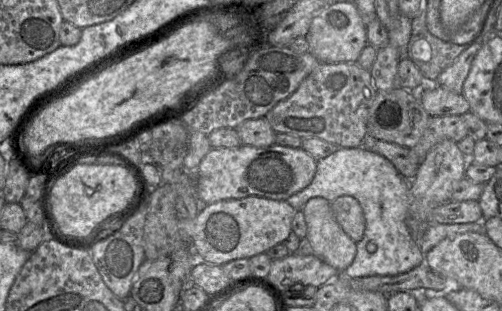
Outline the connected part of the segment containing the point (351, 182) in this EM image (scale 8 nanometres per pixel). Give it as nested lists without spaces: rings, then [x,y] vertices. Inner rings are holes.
[[[340,147],[336,152],[317,161],[317,170],[312,182],[300,192],[290,196],[286,201],[295,210],[302,209],[307,201],[313,197],[323,197],[329,202],[340,196],[356,198],[364,212],[366,227],[363,238],[356,243],[357,253],[352,264],[343,272],[346,277],[360,278],[370,276],[395,276],[409,272],[425,262],[425,255],[421,252],[418,241],[414,240],[408,227],[410,210],[410,183],[385,157],[363,147]],[[373,241],[377,245],[374,253],[367,251],[366,245]]]

